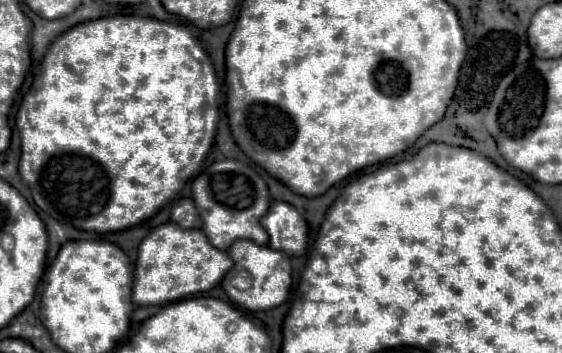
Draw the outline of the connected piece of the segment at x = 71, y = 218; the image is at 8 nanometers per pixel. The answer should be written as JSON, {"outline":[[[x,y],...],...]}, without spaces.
{"outline":[[[109,16],[89,22],[75,24],[69,32],[55,38],[43,56],[40,74],[36,76],[32,87],[23,96],[21,108],[17,112],[17,128],[21,134],[21,162],[19,174],[29,184],[35,204],[61,224],[71,224],[79,230],[89,232],[119,232],[137,226],[139,222],[151,218],[165,202],[173,200],[175,194],[185,186],[189,178],[195,178],[201,172],[203,160],[211,148],[217,147],[215,137],[218,124],[227,116],[226,91],[224,83],[217,79],[213,62],[207,52],[201,48],[199,40],[183,24],[171,24],[157,18],[143,16]]]}

